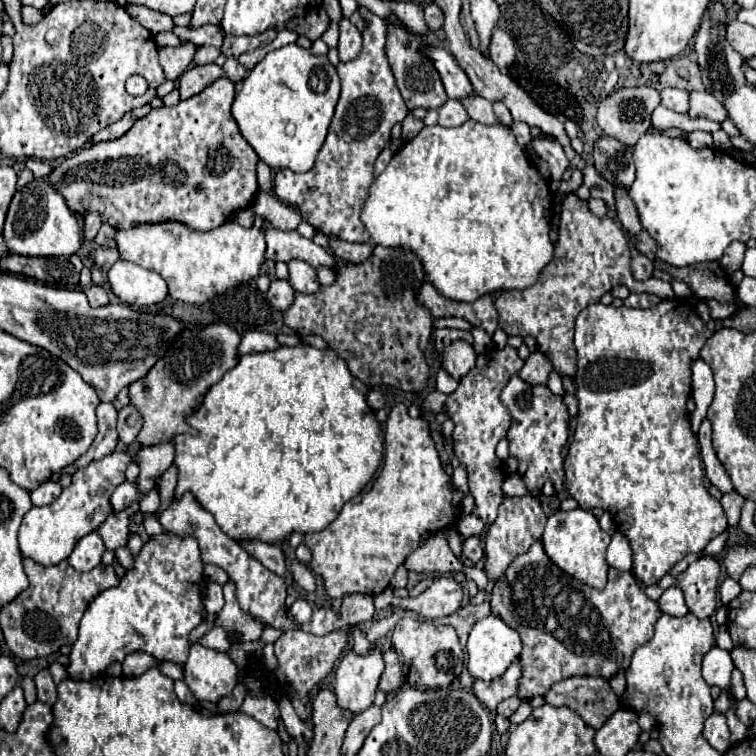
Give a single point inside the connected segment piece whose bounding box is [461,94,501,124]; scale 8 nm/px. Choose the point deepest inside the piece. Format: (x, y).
(479, 110)

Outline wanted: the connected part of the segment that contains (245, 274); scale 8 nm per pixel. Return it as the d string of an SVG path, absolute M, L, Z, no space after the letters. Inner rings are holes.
M175 220L163 224L135 224L129 230L117 230L115 240L123 260L159 272L169 286L169 296L189 304L203 304L227 288L255 278L265 258L263 232L243 228L233 220L209 232L197 232Z

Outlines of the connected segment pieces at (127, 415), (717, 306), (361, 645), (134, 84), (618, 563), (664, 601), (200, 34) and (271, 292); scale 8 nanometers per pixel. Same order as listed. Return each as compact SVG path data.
M127 404L125 408L119 410L119 420L117 420L117 430L119 430L119 438L125 444L131 444L133 440L137 440L139 428L141 428L143 420L139 416L139 410L133 404Z
M711 300L709 302L709 312L711 312L711 318L725 320L725 318L729 318L729 316L735 314L735 304L723 304L723 302Z
M359 628L353 630L353 652L357 654L367 654L371 650L371 642L363 636L363 632Z
M133 75L127 79L125 88L129 94L133 96L141 96L146 92L148 85L142 76Z
M615 532L611 538L611 544L607 548L607 562L609 566L617 570L631 570L633 566L633 552L627 536L623 532Z
M673 584L671 588L667 588L657 602L659 602L661 612L671 614L671 616L685 616L689 612L687 610L687 604L685 604L683 590L677 584Z
M175 26L175 28L173 28L173 34L179 36L181 40L189 40L189 42L193 42L193 44L197 44L197 46L207 44L207 46L215 46L215 48L221 46L223 36L225 36L219 26L201 26L201 28L197 28L197 30Z
M273 280L269 290L267 290L267 300L275 310L287 310L293 304L293 294L295 290L287 280Z

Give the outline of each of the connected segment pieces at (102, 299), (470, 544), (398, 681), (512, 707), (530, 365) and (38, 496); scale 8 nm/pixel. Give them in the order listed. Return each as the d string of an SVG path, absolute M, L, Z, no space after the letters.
M91 284L89 288L85 288L85 294L89 298L89 304L93 308L99 308L99 306L107 306L109 304L109 296L105 292L103 286L97 286L97 284Z
M467 538L463 542L463 556L469 558L473 564L477 564L479 560L483 560L483 546L481 546L481 540L479 538Z
M389 648L383 654L383 658L385 658L385 670L383 670L383 676L379 682L379 690L389 694L403 686L403 672L401 672L401 664L399 664L399 658L393 648Z
M513 696L513 698L507 698L507 700L503 700L499 706L497 706L497 714L501 714L501 716L505 716L505 718L509 718L517 708L519 708L519 704L521 704L521 700L517 698L517 696Z
M533 352L533 354L525 360L525 366L521 368L519 376L521 376L527 384L543 384L543 386L545 386L551 372L553 372L551 360L547 360L547 356L543 356L543 352Z
M49 480L49 482L43 482L39 488L35 488L35 490L31 492L31 502L33 502L33 506L47 506L47 504L51 504L59 494L61 494L59 482Z

